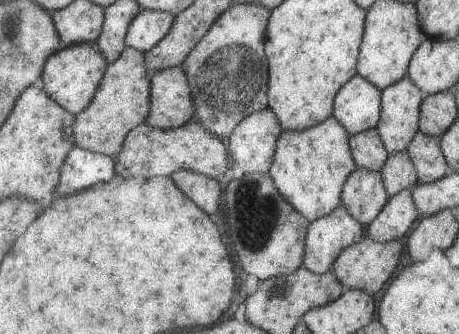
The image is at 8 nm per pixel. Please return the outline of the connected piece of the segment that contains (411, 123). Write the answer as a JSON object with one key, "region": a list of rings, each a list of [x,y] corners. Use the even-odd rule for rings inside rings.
{"region":[[[408,76],[380,90],[380,117],[376,129],[388,154],[405,151],[418,131],[422,97],[423,92]]]}

